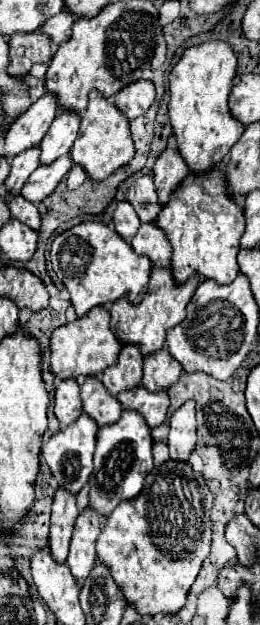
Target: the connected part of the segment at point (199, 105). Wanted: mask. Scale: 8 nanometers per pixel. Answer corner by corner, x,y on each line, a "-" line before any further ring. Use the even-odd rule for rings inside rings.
211,41
207,45
191,47
183,53
181,61
173,67
169,73
169,121
177,139
177,149
181,157
185,159
189,171
209,171
209,167
217,167
229,153
229,149
237,143
237,139
243,135
243,125
237,123
229,115
227,107
227,97
233,87
233,77
237,69
237,57
233,55
233,49
227,43
221,41

